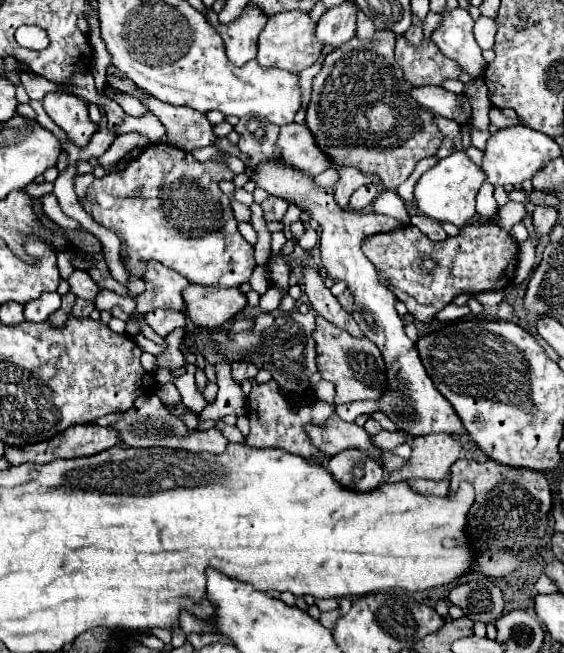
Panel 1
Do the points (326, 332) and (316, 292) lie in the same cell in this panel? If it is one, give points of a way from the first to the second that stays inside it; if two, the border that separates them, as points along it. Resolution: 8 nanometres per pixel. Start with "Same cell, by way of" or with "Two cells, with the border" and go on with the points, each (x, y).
Two cells, with the border (316, 315), (326, 318), (329, 322), (331, 322), (331, 324), (334, 324), (336, 327), (346, 330), (349, 334), (352, 334), (354, 337), (366, 337)

